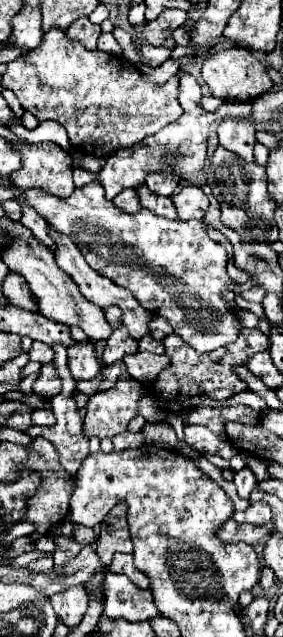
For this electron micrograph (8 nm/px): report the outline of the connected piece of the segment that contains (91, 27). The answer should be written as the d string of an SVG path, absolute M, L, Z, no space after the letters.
M82 16L82 18L76 18L70 26L68 26L68 36L76 42L82 42L88 50L96 50L96 40L98 36L102 34L100 26L92 24L88 20L88 16Z

